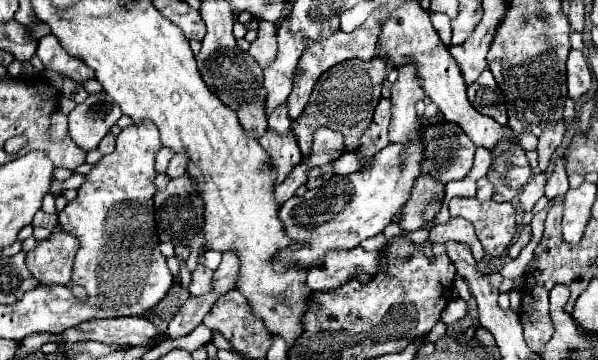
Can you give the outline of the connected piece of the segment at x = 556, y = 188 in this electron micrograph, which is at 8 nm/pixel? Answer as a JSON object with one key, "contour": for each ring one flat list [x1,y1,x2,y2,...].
{"contour":[[564,158,554,160,552,164,552,174,548,174,548,184,546,184,546,198,556,198,568,192,568,176,564,172]]}

